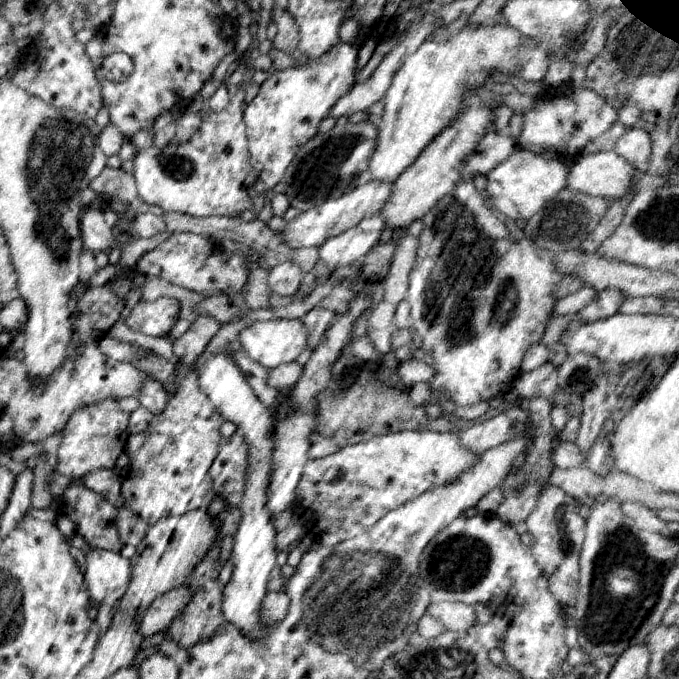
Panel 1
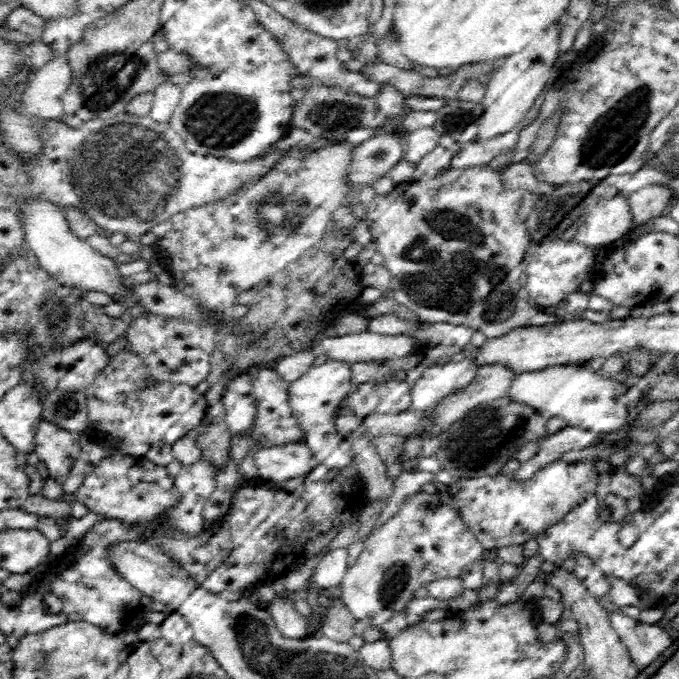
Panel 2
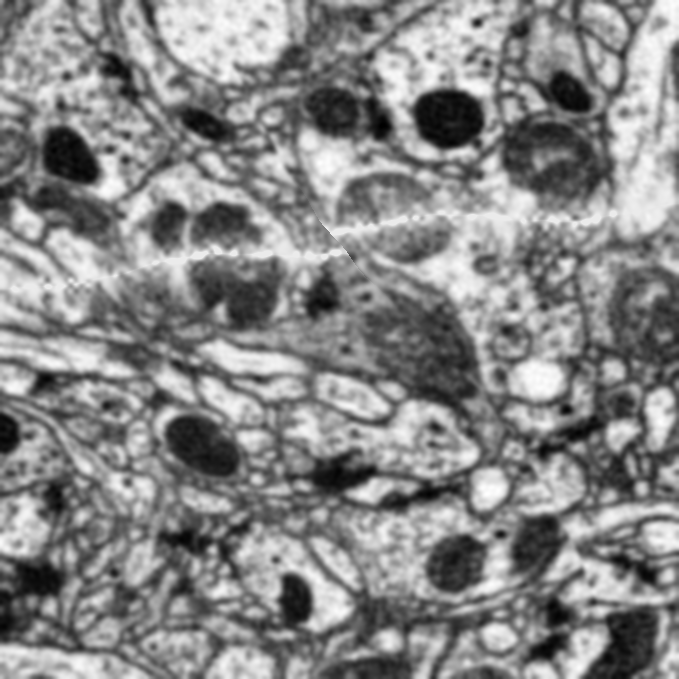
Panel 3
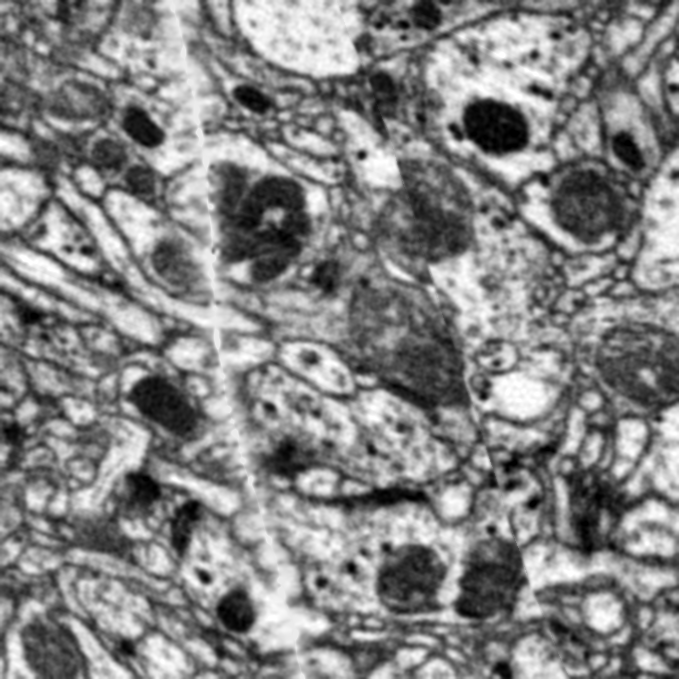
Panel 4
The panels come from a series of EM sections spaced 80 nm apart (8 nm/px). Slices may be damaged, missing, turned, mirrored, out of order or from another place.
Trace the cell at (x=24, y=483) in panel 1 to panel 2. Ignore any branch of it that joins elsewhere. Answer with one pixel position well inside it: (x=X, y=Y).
(x=18, y=519)

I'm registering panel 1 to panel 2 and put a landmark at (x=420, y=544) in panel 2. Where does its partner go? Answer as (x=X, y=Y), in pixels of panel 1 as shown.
(x=211, y=169)

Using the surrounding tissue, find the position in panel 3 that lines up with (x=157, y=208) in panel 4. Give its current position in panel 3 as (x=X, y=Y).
(x=107, y=244)

